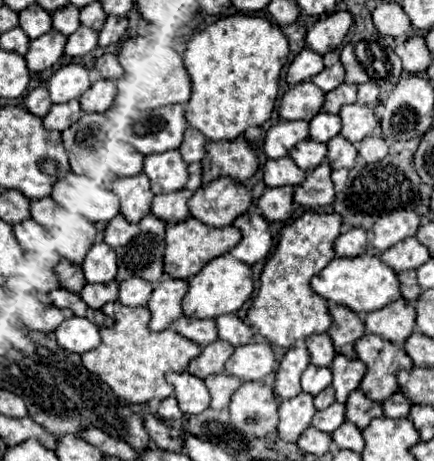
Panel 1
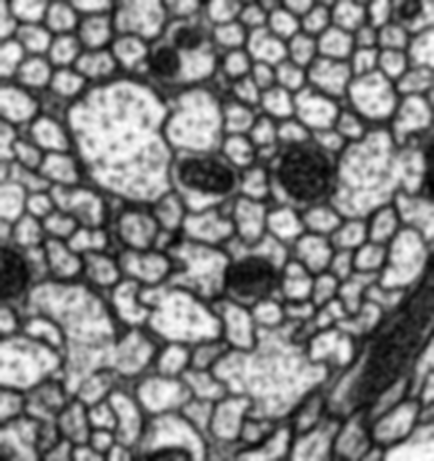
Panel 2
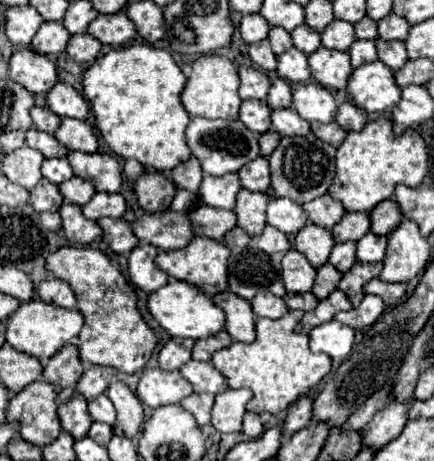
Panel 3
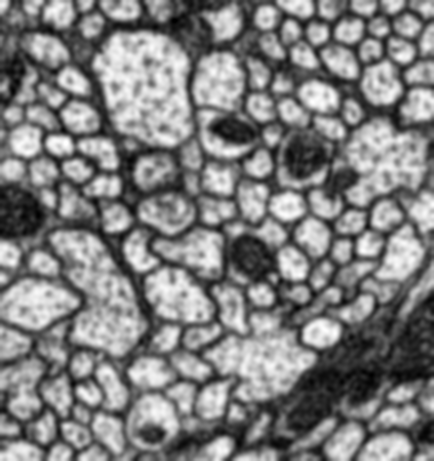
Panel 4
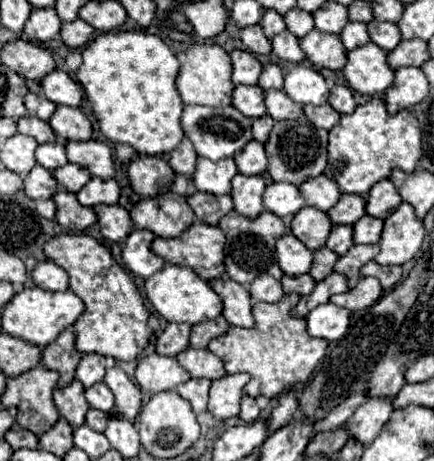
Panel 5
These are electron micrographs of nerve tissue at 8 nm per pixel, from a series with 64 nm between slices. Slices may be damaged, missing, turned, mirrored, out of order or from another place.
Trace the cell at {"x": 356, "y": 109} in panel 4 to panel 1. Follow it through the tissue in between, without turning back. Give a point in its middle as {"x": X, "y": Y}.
{"x": 38, "y": 102}

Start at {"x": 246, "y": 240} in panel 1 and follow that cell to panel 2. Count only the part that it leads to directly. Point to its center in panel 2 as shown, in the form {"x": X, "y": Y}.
{"x": 124, "y": 296}

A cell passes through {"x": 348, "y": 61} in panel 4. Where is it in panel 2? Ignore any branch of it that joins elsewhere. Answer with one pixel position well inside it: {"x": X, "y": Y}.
{"x": 331, "y": 76}

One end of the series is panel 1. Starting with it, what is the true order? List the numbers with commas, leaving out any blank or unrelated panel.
1, 4, 5, 3, 2

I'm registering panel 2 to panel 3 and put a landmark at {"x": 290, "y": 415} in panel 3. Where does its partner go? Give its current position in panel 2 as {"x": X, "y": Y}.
{"x": 291, "y": 423}

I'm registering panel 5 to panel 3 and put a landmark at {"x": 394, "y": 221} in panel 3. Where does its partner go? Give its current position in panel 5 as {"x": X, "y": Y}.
{"x": 385, "y": 202}

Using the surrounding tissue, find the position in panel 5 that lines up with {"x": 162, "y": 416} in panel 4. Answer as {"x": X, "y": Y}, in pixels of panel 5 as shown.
{"x": 178, "y": 417}

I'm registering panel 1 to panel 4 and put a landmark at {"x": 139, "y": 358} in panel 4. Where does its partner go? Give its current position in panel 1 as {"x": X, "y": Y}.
{"x": 264, "y": 346}

